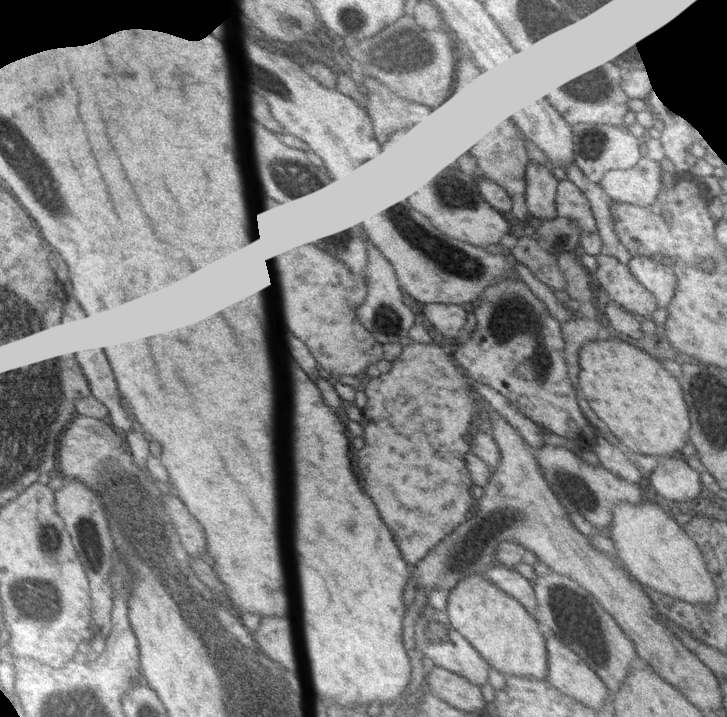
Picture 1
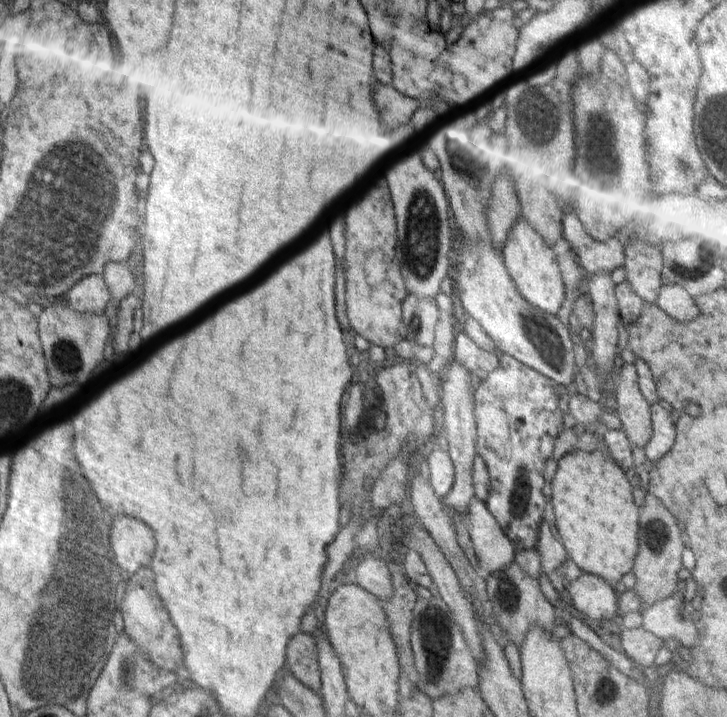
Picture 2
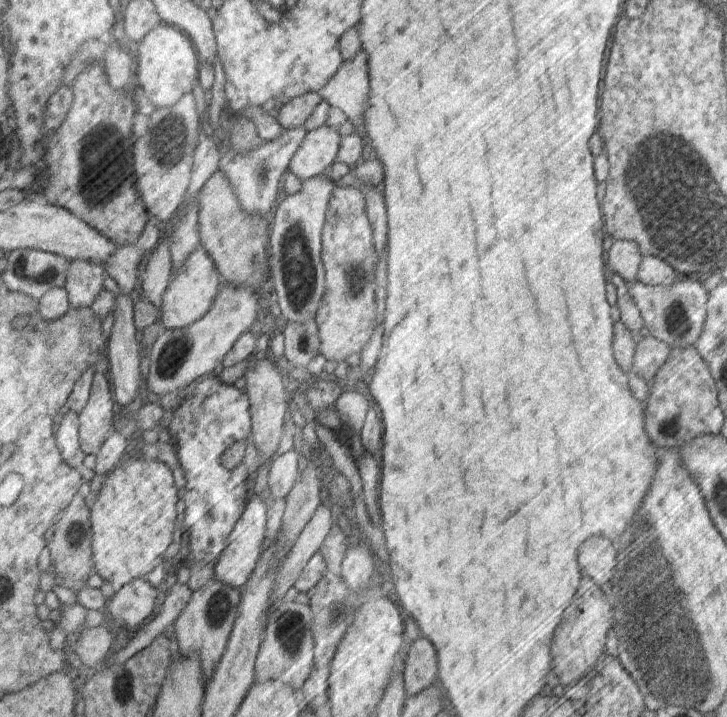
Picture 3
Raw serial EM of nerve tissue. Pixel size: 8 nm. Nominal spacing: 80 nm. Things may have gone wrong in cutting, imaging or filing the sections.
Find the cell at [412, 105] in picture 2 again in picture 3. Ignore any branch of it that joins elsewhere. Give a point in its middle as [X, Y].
[348, 91]

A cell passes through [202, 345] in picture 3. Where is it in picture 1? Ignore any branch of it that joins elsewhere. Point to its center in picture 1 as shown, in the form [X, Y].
[435, 269]

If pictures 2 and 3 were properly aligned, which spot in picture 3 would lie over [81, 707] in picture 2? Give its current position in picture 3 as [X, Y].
[649, 710]

